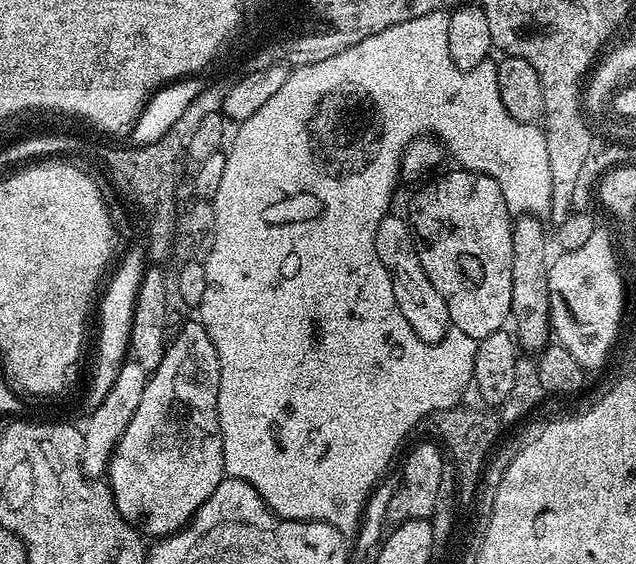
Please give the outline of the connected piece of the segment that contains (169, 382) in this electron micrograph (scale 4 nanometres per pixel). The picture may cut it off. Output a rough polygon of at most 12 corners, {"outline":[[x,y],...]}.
{"outline":[[186,320],[111,455],[123,519],[176,533],[226,476],[221,357]]}

